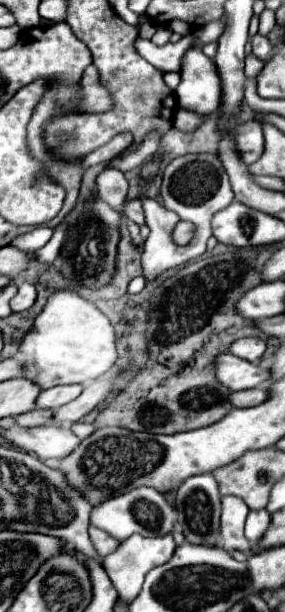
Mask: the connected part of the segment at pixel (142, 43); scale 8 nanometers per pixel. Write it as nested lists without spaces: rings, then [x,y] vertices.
[[[194,33],[182,37],[178,43],[166,43],[166,45],[154,45],[152,41],[146,41],[146,39],[140,39],[136,41],[136,49],[138,53],[148,61],[152,63],[154,67],[158,67],[160,71],[180,71],[182,67],[182,55],[194,47],[196,39],[194,39]]]

